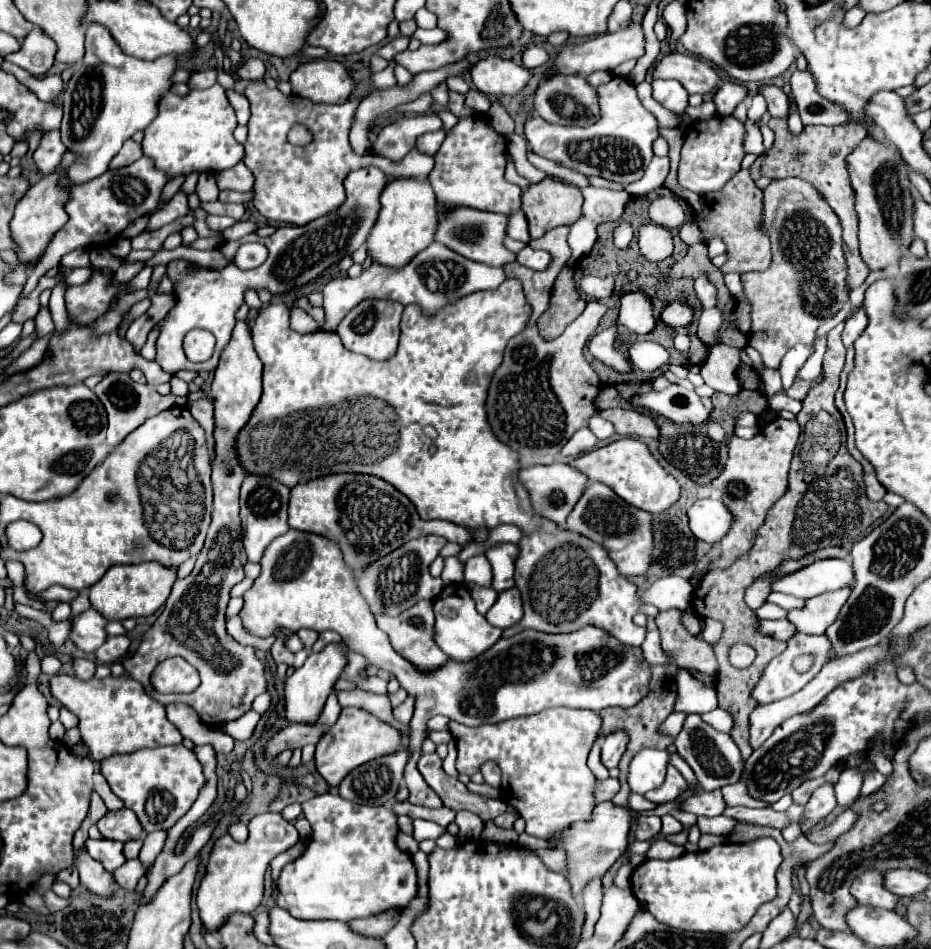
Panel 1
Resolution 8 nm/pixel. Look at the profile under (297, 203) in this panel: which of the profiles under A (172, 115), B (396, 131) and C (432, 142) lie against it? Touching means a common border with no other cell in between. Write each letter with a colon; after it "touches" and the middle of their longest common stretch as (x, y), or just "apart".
A: touches (244, 152)
B: touches (391, 159)
C: touches (422, 152)

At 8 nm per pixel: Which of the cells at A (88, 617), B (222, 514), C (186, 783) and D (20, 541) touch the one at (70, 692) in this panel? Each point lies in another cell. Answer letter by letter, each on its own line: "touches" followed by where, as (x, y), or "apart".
A: apart
B: touches (145, 689)
C: touches (141, 748)
D: apart

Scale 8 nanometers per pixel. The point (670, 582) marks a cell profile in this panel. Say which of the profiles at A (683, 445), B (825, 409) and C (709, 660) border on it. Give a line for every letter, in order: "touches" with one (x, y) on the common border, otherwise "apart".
A: apart
B: touches (692, 596)
C: touches (673, 609)

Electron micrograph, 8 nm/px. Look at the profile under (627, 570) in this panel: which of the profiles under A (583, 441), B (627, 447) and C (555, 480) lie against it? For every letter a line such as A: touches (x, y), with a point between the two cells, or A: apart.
A: apart
B: touches (622, 497)
C: touches (575, 504)

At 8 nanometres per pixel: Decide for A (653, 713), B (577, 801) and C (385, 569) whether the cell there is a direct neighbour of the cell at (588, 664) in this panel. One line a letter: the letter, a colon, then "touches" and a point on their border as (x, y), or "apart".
A: touches (624, 706)
B: touches (524, 715)
C: touches (363, 597)

